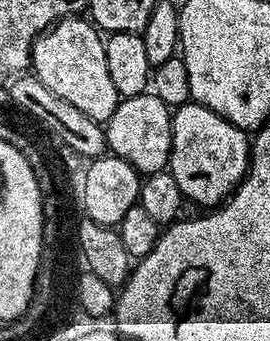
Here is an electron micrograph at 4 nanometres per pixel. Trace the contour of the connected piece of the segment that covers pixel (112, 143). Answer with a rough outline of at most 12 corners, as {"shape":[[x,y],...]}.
{"shape":[[152,93],[123,98],[107,148],[142,177],[170,161],[171,108]]}

